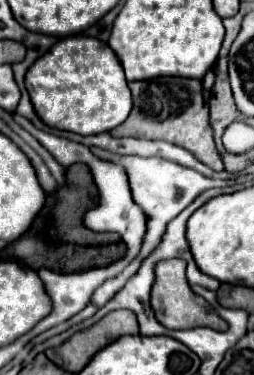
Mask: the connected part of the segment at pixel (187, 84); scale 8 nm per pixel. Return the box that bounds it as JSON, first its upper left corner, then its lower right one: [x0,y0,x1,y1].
[110,78,222,170]

